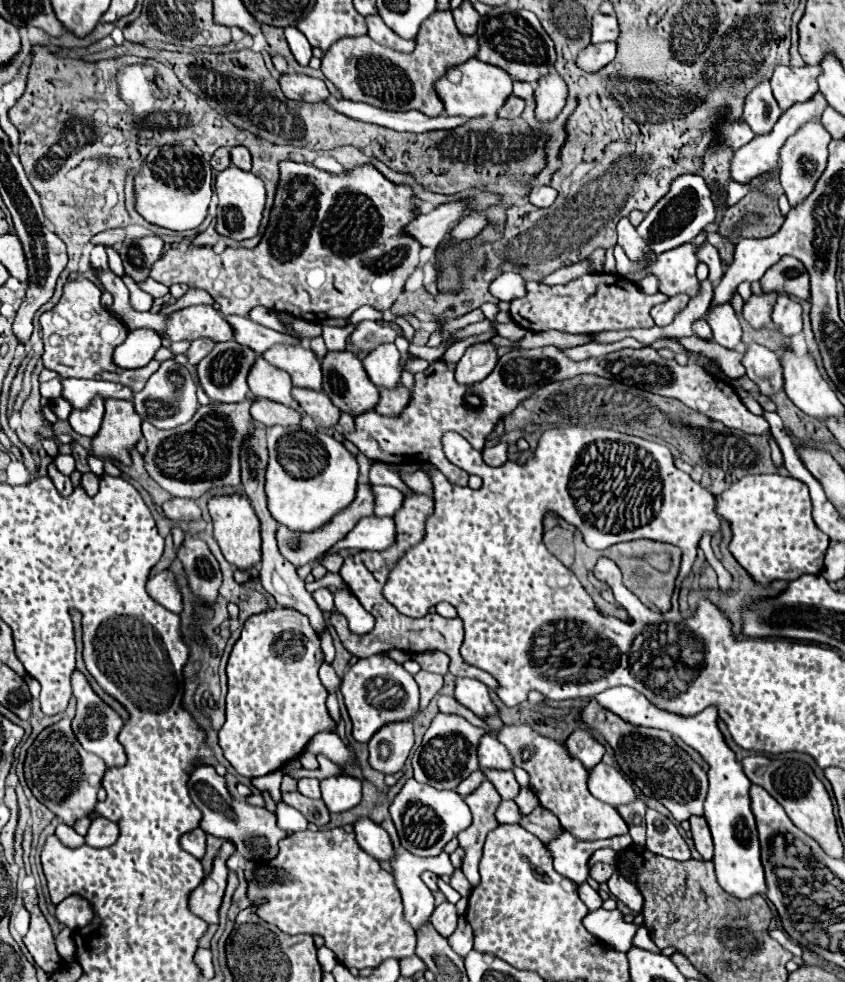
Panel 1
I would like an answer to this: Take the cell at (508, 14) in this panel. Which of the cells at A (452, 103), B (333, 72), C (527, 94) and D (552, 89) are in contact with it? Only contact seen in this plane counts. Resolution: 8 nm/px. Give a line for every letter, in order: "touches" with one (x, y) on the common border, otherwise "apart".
A: touches (496, 66)
B: touches (478, 45)
C: touches (524, 81)
D: touches (542, 75)

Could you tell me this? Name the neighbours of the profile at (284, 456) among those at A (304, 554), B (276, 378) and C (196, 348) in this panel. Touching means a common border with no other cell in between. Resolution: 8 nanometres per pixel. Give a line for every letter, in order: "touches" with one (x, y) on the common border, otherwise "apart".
A: touches (326, 523)
B: apart
C: apart

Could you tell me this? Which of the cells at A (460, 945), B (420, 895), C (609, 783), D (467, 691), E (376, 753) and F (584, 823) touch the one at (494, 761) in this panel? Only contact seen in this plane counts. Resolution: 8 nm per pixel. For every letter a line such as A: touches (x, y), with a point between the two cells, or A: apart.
A: apart
B: apart
C: apart
D: apart
E: apart
F: touches (503, 745)

